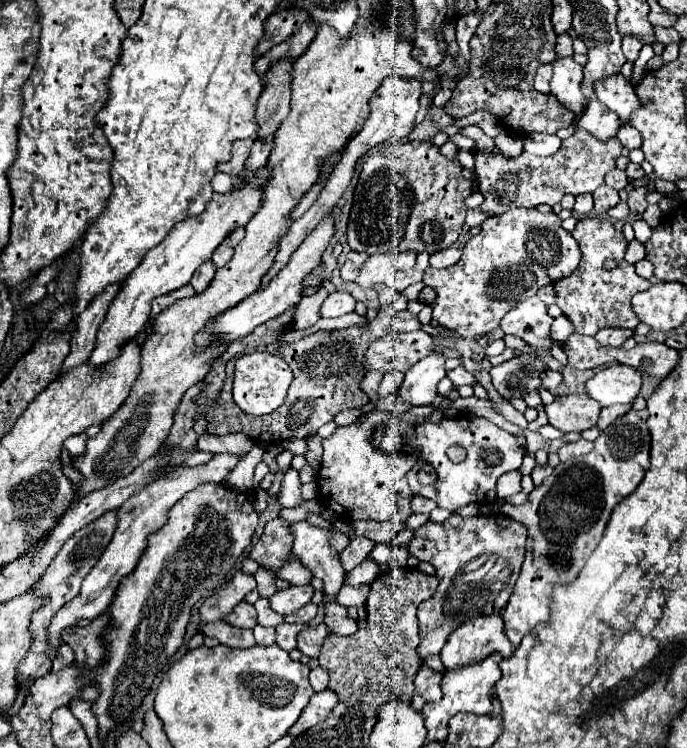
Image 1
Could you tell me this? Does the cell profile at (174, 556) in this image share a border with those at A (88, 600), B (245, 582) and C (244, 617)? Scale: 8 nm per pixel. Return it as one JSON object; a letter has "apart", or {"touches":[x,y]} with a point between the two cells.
{"A":{"touches":[154,533]},"B":{"touches":[213,591]},"C":"apart"}

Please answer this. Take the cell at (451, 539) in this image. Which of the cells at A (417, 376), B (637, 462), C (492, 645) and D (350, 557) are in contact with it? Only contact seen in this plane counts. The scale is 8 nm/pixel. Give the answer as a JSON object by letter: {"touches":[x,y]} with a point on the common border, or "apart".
{"A":"apart","B":{"touches":[524,556]},"C":{"touches":[465,621]},"D":"apart"}

